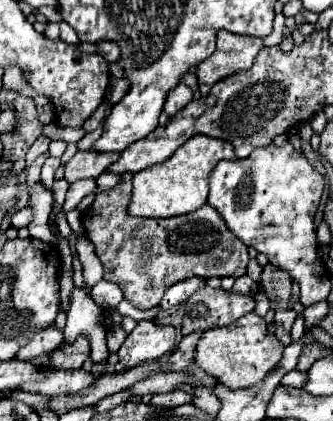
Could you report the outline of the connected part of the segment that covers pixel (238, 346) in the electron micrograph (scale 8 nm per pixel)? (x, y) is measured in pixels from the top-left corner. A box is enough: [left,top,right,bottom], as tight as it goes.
[194,312,284,390]

